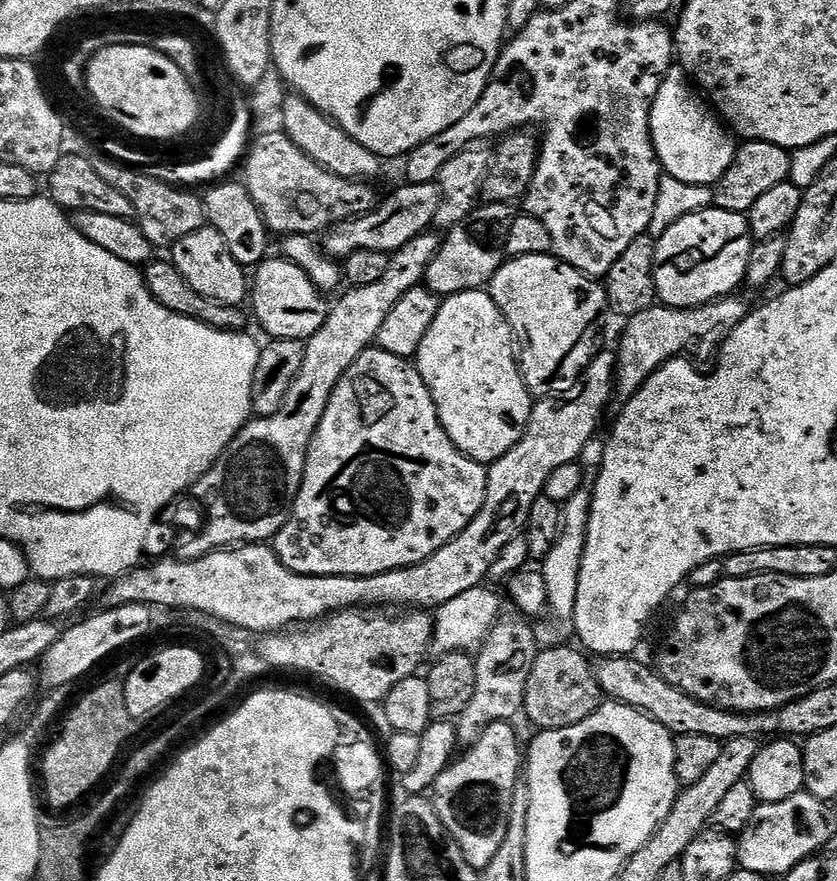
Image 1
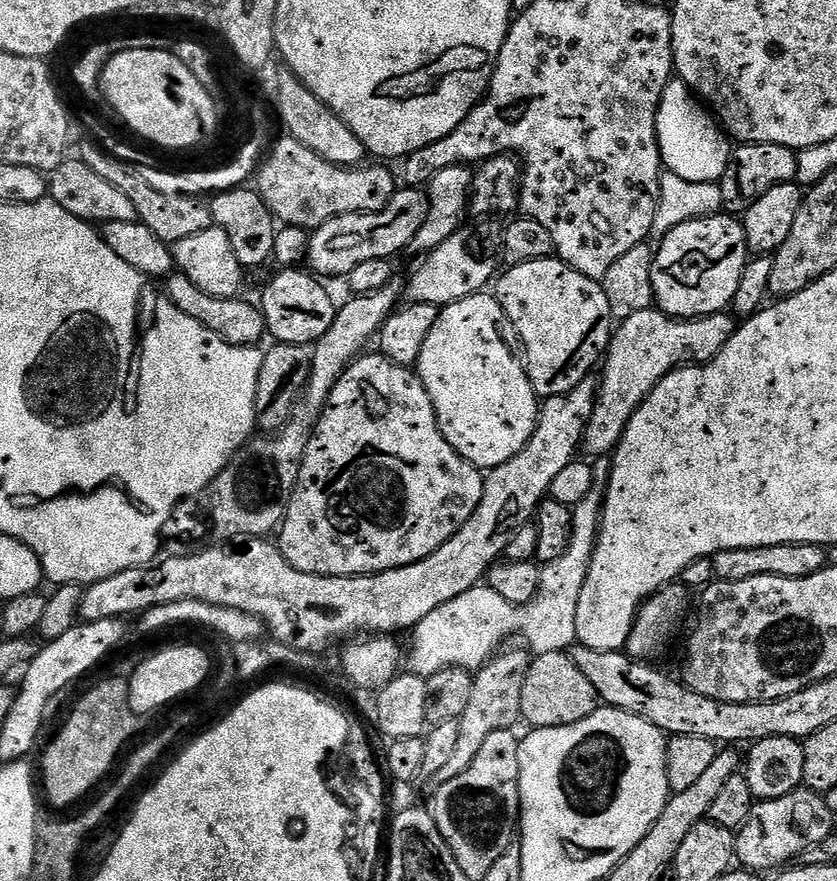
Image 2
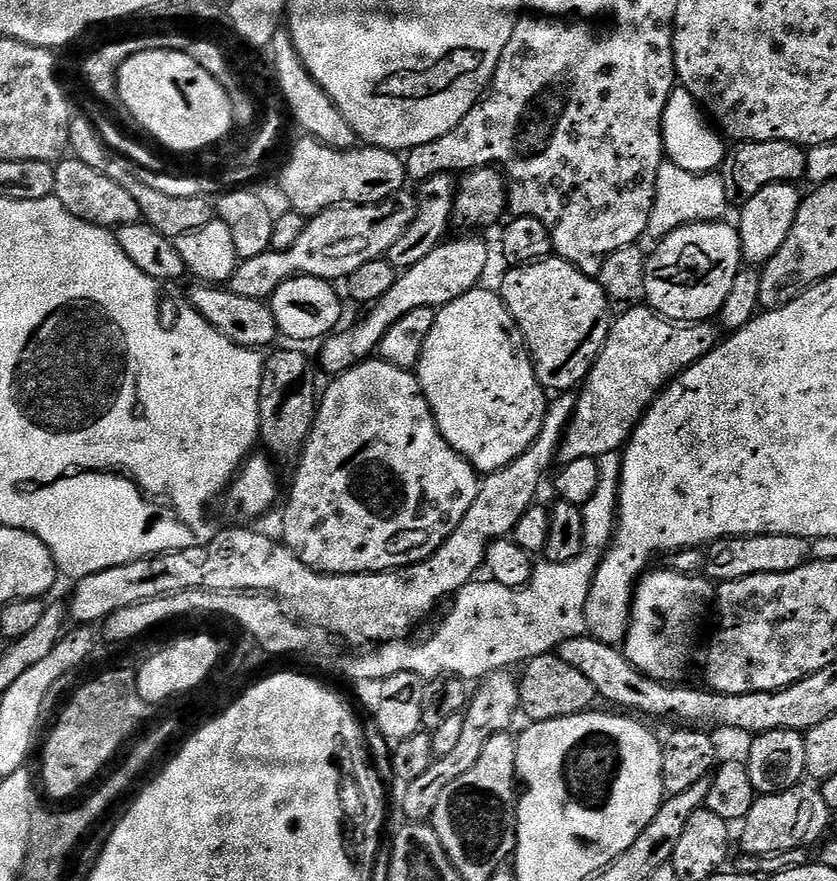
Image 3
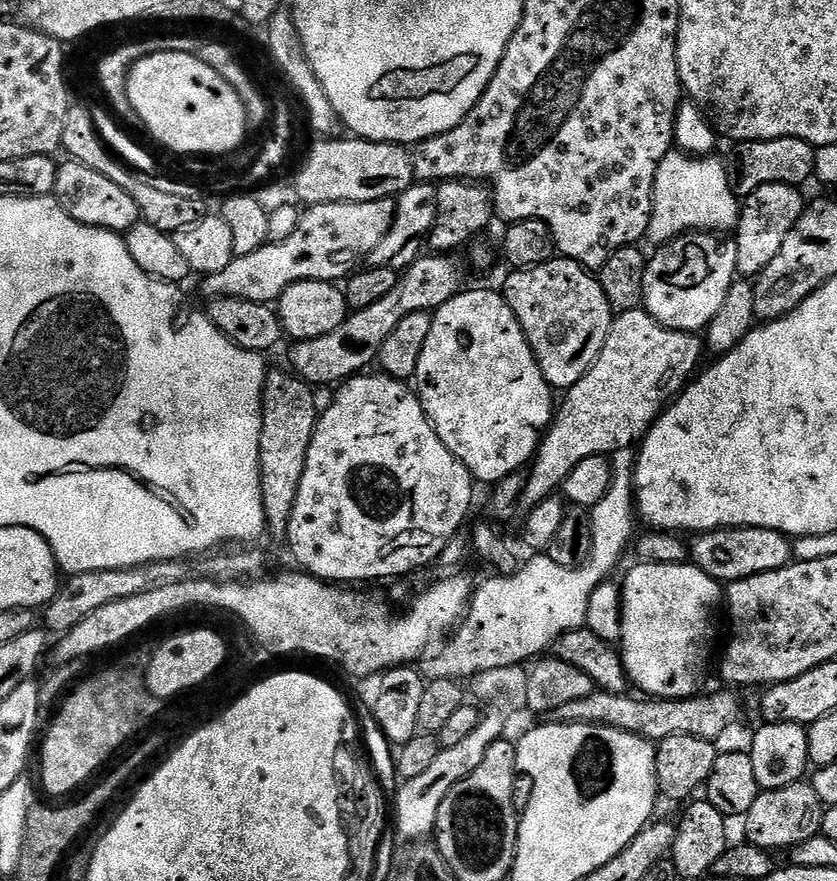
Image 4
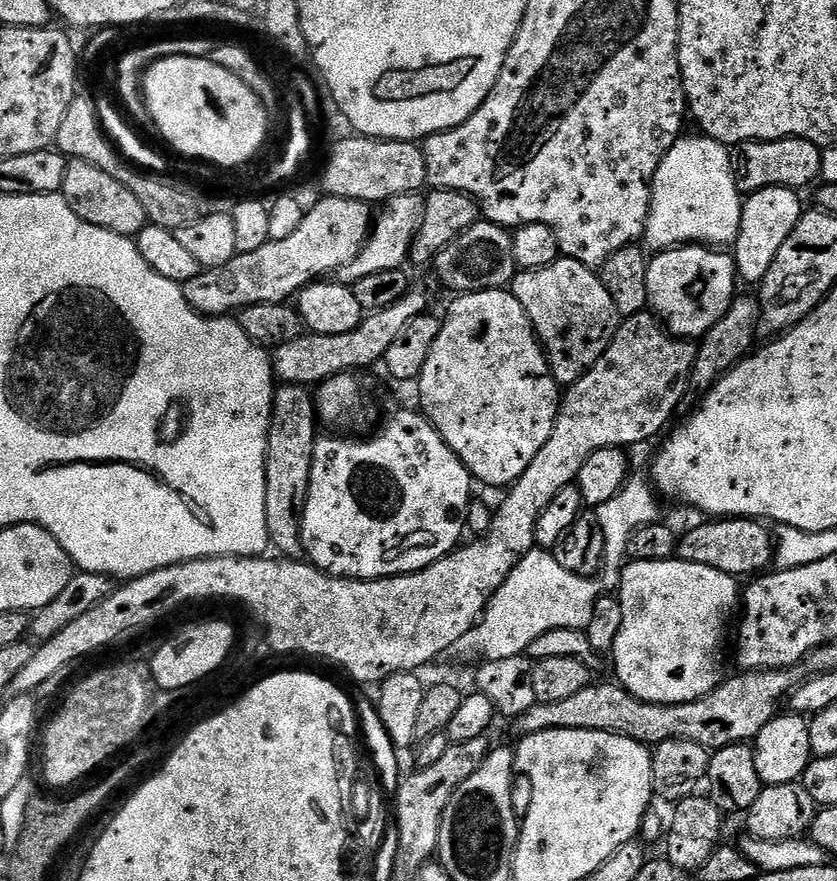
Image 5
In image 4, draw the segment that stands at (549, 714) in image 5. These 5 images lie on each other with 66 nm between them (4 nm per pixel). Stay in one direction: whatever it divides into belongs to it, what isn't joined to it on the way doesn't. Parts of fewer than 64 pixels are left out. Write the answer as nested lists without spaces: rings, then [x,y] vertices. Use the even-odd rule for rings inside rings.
[[[593,690],[588,696],[578,698],[564,706],[558,706],[554,716],[562,724],[605,724],[611,728],[626,728],[629,732],[659,742],[686,734],[703,740],[719,741],[719,736],[740,716],[740,700],[735,691],[716,692],[713,696],[697,694],[683,700],[641,698],[639,695]],[[644,699],[644,700],[639,700]]]

